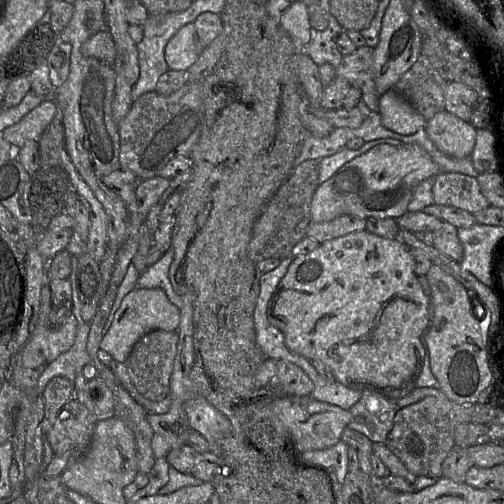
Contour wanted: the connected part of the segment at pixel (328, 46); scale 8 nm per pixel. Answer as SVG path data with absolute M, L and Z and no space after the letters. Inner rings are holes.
M329 13L327 28L324 31L311 28L310 42L304 47L303 51L316 65L329 63L336 68L343 58L337 48L336 39L343 31L344 28Z

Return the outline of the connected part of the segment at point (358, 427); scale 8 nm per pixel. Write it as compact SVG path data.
M415 387L401 398L389 398L378 392L364 390L360 400L349 411L354 418L363 417L365 423L352 421L348 427L364 434L373 443L385 444L393 428L395 414L428 396L447 399L441 389L431 387Z

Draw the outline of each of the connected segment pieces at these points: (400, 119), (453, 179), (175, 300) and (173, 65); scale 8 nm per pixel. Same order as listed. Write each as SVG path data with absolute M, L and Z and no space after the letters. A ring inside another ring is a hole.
M394 89L380 96L379 114L384 127L401 135L415 134L425 128L427 122L412 104Z
M441 172L436 175L432 188L434 203L477 213L488 206L476 178L457 173Z
M170 247L158 262L139 274L136 288L160 288L166 293L170 302L177 306L178 309L181 309L183 304L182 298L174 291L169 280L169 268L173 258L174 251Z
M194 22L183 26L167 43L165 48L165 61L170 70L183 70L193 65L203 47L197 37Z

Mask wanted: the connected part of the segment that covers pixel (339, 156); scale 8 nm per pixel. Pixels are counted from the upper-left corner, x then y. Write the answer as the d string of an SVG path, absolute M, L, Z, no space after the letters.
M381 138L368 142L365 141L364 145L357 150L351 150L345 146L337 153L331 156L326 156L319 161L319 183L321 184L325 182L331 178L343 165L366 153L379 144L400 146L405 143L402 143L399 140L393 138Z

